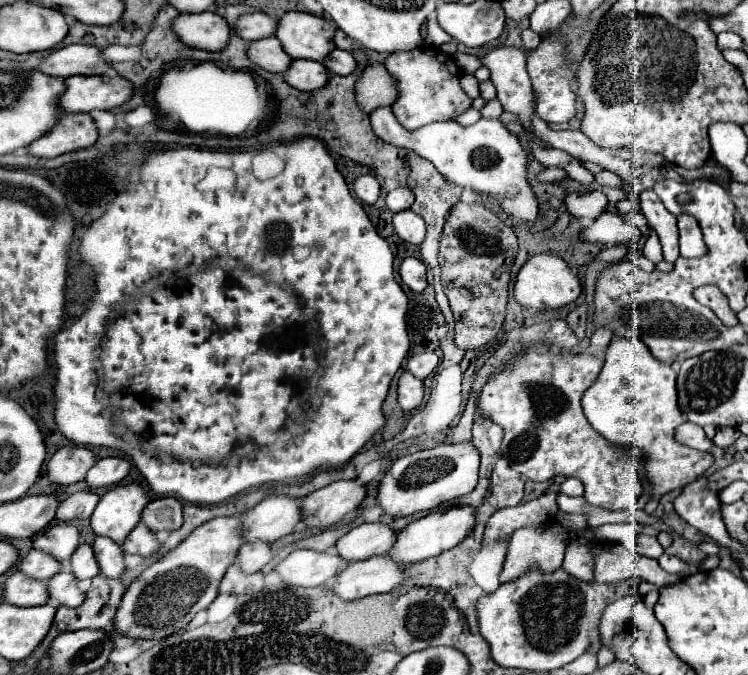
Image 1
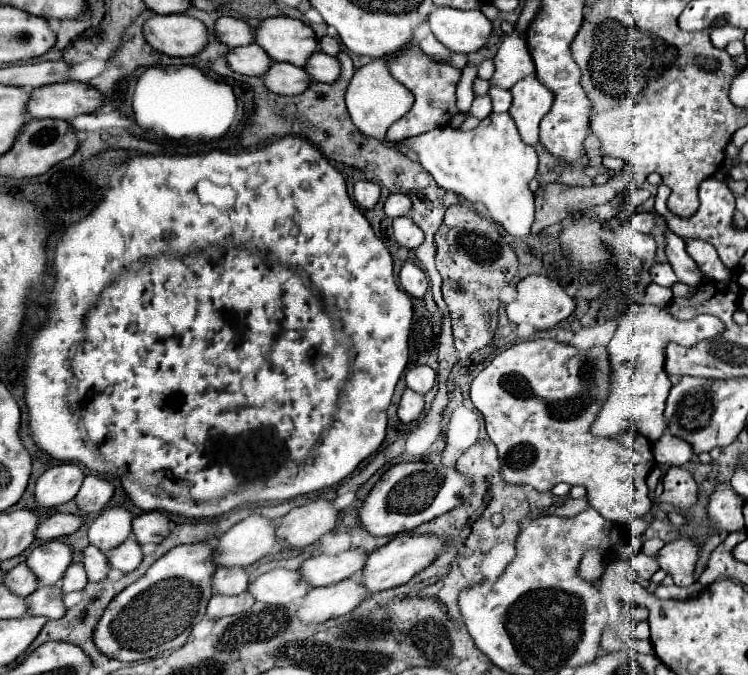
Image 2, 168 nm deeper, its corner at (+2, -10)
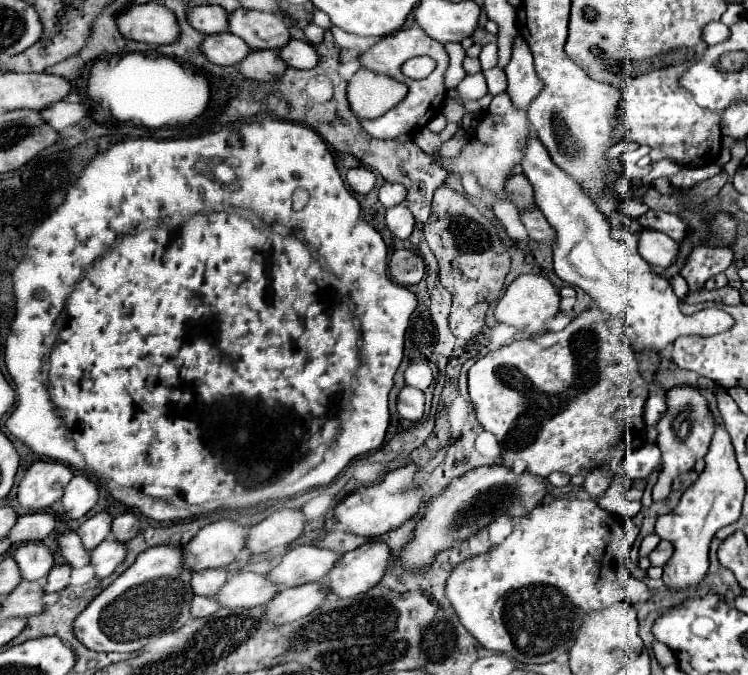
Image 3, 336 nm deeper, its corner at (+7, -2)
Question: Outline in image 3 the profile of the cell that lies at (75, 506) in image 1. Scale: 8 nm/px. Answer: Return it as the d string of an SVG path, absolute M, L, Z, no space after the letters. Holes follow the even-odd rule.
M33 512L33 514L23 514L17 518L15 528L9 534L9 540L13 544L23 544L23 542L39 542L47 538L47 534L55 528L55 516L49 512Z

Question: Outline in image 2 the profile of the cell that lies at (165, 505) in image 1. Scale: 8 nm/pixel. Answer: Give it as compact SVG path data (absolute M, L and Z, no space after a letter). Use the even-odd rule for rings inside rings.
M146 512L132 520L132 534L138 544L160 544L168 534L168 516L162 512Z

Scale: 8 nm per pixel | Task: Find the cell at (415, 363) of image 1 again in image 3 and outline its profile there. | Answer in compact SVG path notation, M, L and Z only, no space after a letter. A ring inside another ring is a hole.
M409 364L409 368L405 370L405 382L407 386L425 390L433 380L433 372L427 364Z

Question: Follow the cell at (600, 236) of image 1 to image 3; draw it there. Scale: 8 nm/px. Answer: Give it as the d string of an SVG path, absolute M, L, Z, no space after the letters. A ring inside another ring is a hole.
M641 230L637 236L637 250L649 264L667 268L677 256L677 242L655 230Z

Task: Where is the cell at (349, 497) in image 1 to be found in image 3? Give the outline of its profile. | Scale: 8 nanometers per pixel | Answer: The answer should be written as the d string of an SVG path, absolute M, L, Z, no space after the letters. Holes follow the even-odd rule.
M279 508L249 532L247 550L251 554L265 554L279 546L289 546L305 530L305 516L299 508Z

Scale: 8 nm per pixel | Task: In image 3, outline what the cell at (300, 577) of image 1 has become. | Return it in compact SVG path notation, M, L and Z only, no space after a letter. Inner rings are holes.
M235 572L225 586L217 592L217 600L227 608L253 608L267 604L273 594L279 594L277 586L265 578L265 574L255 572Z

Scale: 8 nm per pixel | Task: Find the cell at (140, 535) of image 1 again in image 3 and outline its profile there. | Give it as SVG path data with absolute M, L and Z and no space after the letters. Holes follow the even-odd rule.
M115 538L103 540L95 550L91 550L91 564L95 568L97 578L107 578L113 570L125 560L127 546L119 544Z

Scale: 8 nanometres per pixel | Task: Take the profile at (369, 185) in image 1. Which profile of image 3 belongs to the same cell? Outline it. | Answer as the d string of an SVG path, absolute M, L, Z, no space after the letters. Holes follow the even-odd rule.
M363 166L349 170L345 178L347 178L349 186L351 186L357 194L369 194L371 188L375 186L375 174L373 174L371 170L363 168Z

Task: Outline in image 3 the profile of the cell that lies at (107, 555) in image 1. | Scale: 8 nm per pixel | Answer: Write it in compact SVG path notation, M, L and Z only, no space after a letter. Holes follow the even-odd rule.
M67 532L63 536L57 538L57 546L65 558L65 562L71 568L81 568L89 564L89 550L85 550L85 546L81 546L81 538L77 536L77 532Z

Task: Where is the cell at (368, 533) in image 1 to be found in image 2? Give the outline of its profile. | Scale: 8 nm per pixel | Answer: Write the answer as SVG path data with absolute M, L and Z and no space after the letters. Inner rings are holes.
M346 550L340 554L316 554L304 560L298 572L310 588L330 586L356 576L362 570L364 562L366 554L362 550Z

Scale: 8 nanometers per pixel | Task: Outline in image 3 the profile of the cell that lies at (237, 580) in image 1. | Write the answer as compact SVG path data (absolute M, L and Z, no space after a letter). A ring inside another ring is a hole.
M193 596L193 602L191 602L191 614L195 618L203 618L203 616L211 616L213 612L217 612L221 606L217 606L217 600L215 598L209 598L209 596Z

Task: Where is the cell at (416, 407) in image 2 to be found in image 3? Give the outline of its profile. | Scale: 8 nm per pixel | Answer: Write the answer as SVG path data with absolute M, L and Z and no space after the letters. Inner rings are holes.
M405 386L399 396L397 396L397 412L401 418L417 422L423 418L423 410L425 410L425 398L423 392L411 386Z

